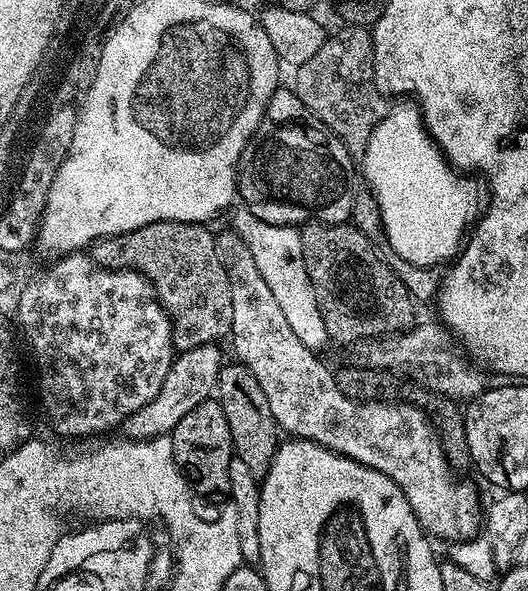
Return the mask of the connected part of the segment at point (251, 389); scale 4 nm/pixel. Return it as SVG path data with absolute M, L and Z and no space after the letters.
M240 361L232 362L222 366L215 395L223 409L223 417L227 417L227 429L231 429L236 458L254 468L264 468L272 461L279 446L279 428L271 413L271 405L267 405L267 393L263 393L263 389L259 389L259 381L255 381L255 373L251 373L251 369Z

